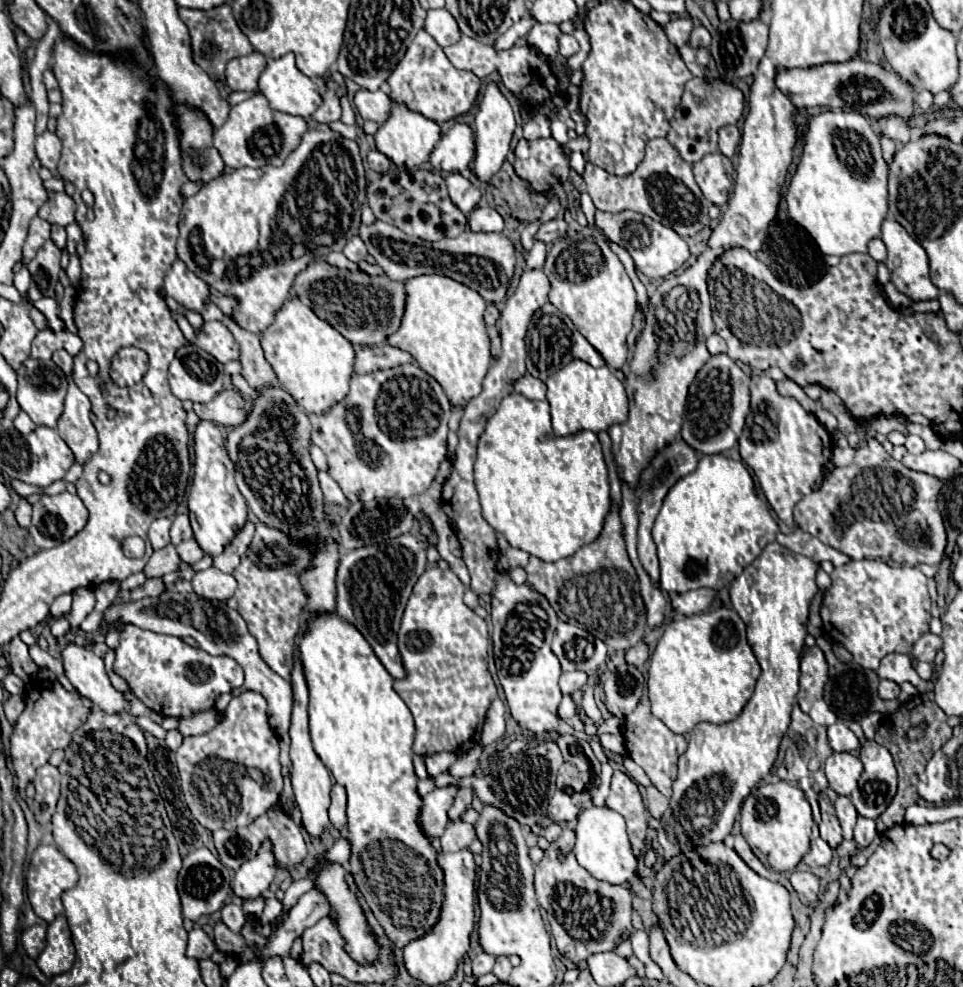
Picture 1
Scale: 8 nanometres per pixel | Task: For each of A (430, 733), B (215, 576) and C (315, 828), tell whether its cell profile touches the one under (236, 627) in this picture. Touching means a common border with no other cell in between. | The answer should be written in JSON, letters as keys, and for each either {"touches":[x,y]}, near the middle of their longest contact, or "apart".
{"A":"apart","B":{"touches":[208,598]},"C":{"touches":[292,702]}}

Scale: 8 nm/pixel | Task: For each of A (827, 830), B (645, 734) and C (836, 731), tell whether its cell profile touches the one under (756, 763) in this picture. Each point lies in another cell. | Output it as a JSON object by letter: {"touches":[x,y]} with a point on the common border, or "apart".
{"A":"apart","B":{"touches":[677,764]},"C":"apart"}

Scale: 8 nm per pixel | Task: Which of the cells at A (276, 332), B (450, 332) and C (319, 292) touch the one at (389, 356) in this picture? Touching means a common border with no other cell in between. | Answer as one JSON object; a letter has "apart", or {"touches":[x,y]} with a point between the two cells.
{"A":{"touches":[353,360]},"B":{"touches":[402,350]},"C":{"touches":[370,345]}}

